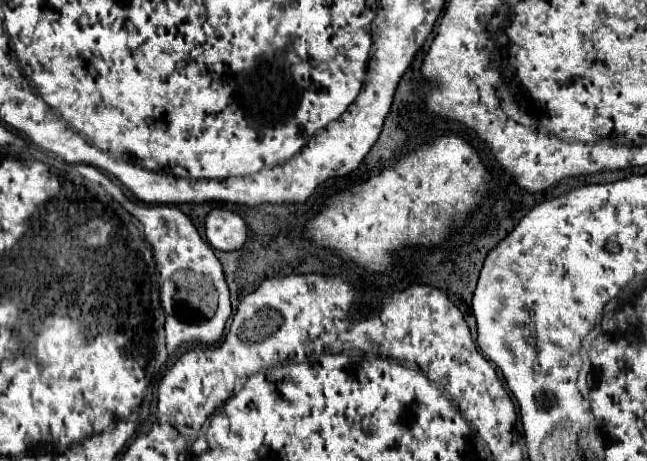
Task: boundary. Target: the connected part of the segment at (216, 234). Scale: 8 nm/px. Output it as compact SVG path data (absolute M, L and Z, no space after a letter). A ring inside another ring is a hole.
M216 206L208 212L204 226L206 226L206 238L210 246L216 250L232 252L242 248L246 242L248 228L244 220L236 212L230 212L222 206Z

